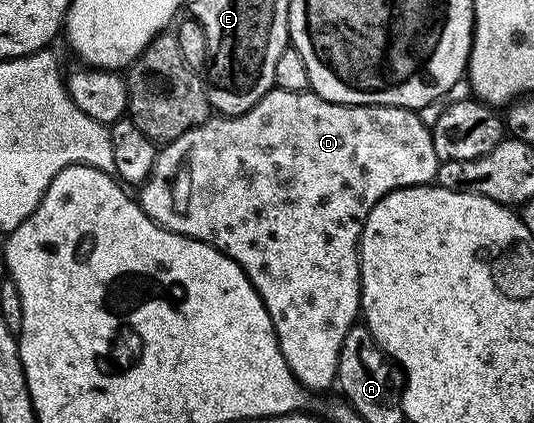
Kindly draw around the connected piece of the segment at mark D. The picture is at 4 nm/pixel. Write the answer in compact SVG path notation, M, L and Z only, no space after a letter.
M272 89L251 108L243 114L233 116L214 116L211 117L203 126L192 128L188 132L184 132L184 136L180 136L176 140L165 143L159 149L156 156L156 164L152 168L152 172L148 176L148 180L142 183L136 194L136 201L141 206L144 213L147 214L158 226L164 226L167 230L171 230L173 234L183 234L189 238L195 238L201 242L207 242L210 246L216 247L221 254L228 256L242 269L248 276L248 280L254 285L254 291L260 296L260 300L264 304L264 308L268 312L268 316L274 325L274 331L278 337L280 344L280 352L284 352L284 360L288 360L288 368L296 376L296 380L301 386L305 386L311 392L317 390L326 390L329 386L333 387L338 380L338 361L340 360L340 344L344 344L344 336L348 336L348 328L352 328L359 321L360 311L362 308L362 264L360 261L360 243L362 241L362 229L368 220L368 212L372 212L374 205L384 196L388 196L394 190L399 190L405 186L425 186L433 183L438 177L438 157L436 156L436 148L432 148L432 136L430 135L430 127L424 125L420 120L420 116L413 110L407 110L405 106L349 106L348 104L336 104L324 100L319 94L307 92L284 92L280 89Z

